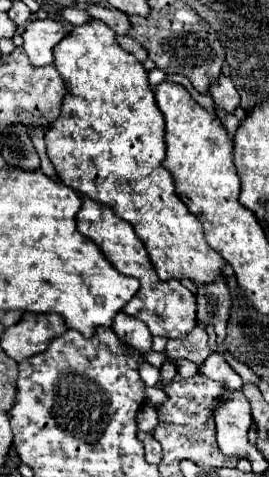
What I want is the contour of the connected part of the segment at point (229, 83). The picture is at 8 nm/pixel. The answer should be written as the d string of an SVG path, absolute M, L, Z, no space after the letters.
M220 75L216 81L212 81L212 89L208 91L208 95L214 99L216 107L226 113L234 113L240 103L240 95L234 87L234 81L226 75Z

